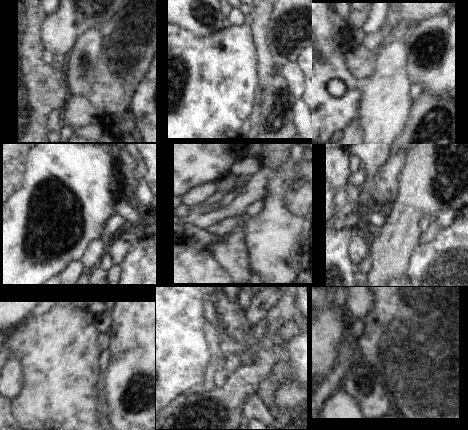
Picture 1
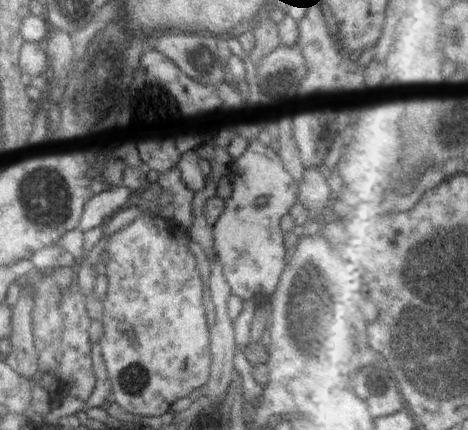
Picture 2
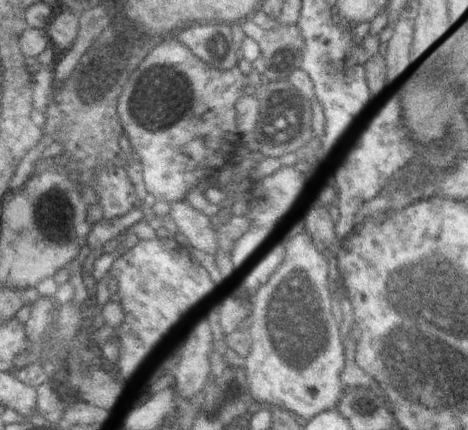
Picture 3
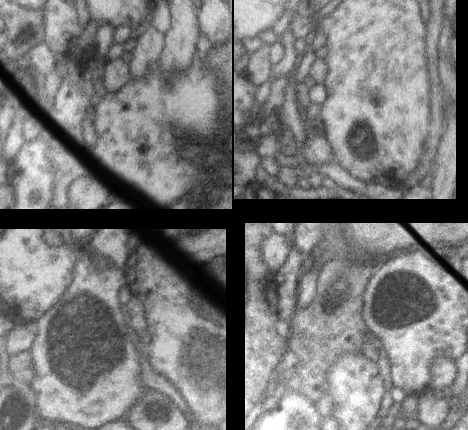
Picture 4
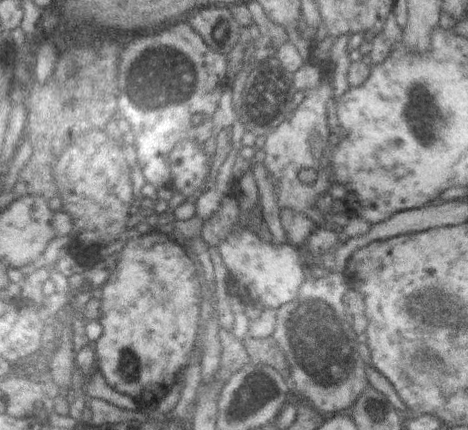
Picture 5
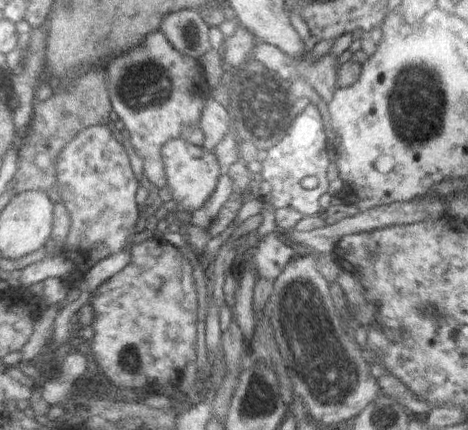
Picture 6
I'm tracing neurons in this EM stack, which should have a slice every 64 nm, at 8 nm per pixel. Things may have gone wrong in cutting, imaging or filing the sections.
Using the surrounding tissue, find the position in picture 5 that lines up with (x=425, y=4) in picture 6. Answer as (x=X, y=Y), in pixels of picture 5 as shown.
(x=426, y=15)

